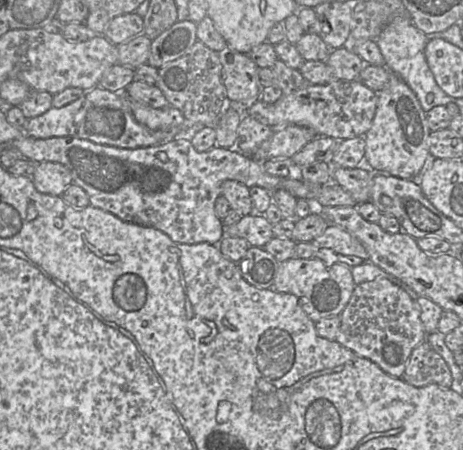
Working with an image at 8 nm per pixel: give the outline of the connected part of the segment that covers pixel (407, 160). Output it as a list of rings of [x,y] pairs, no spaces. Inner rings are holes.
[[[390,73],[387,85],[378,93],[373,122],[365,134],[363,165],[373,174],[388,174],[408,180],[419,177],[433,159],[429,152],[430,129],[425,111],[412,89],[395,73]]]

